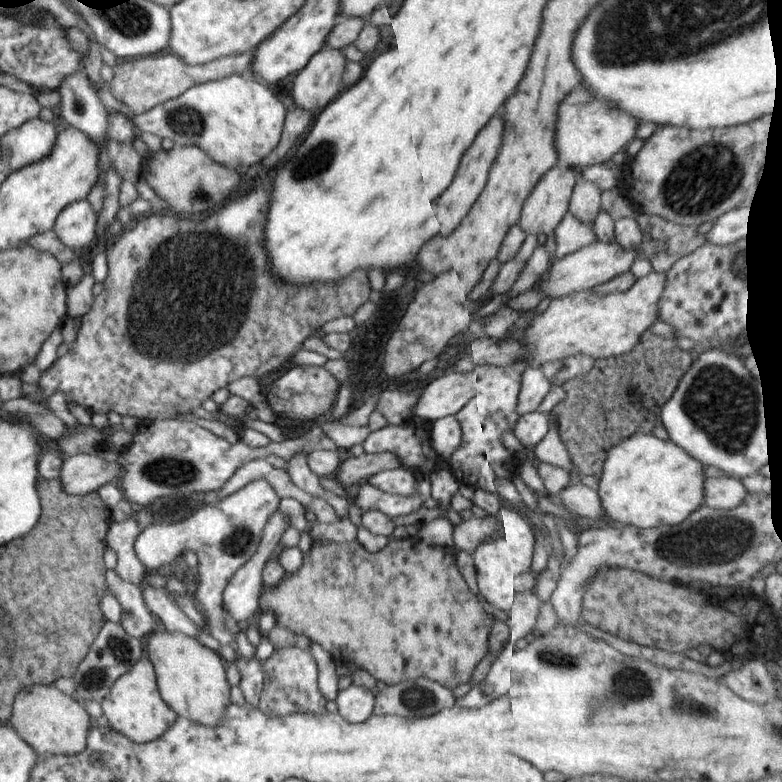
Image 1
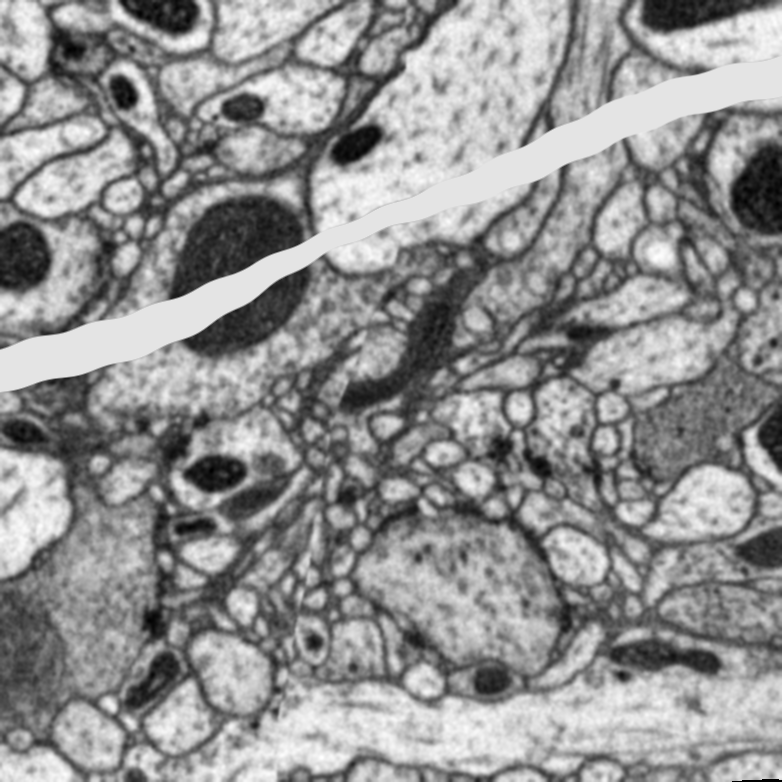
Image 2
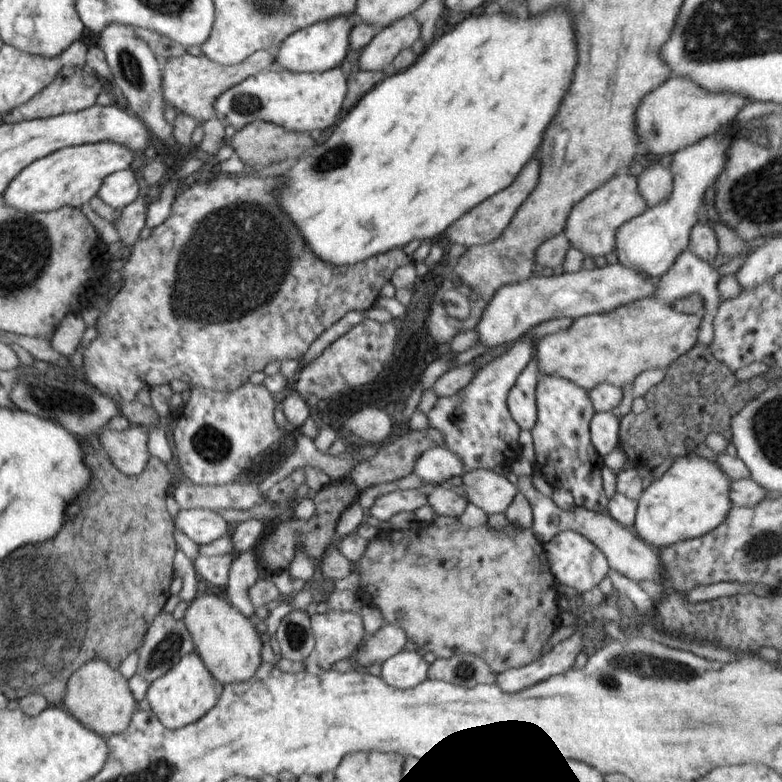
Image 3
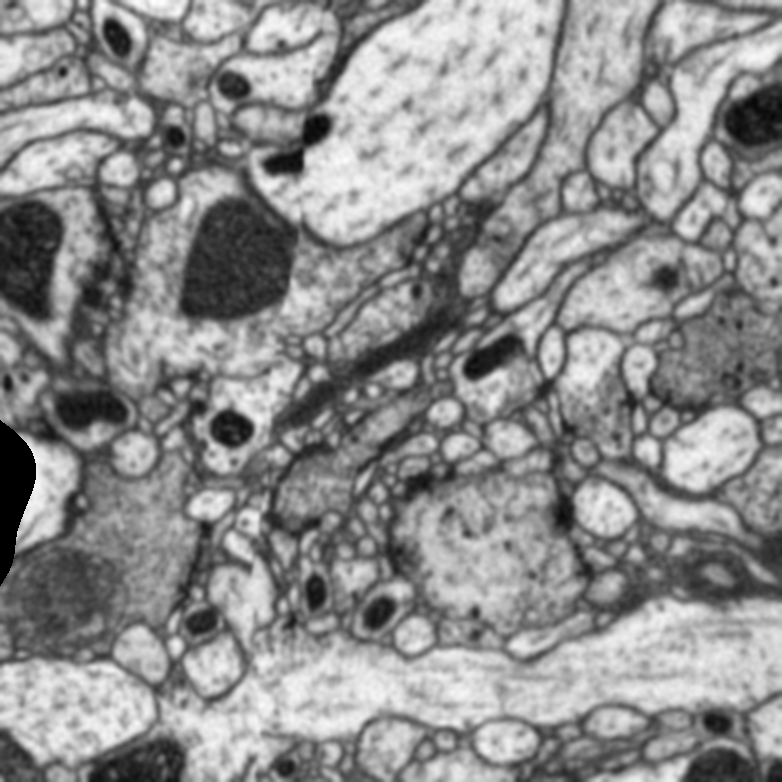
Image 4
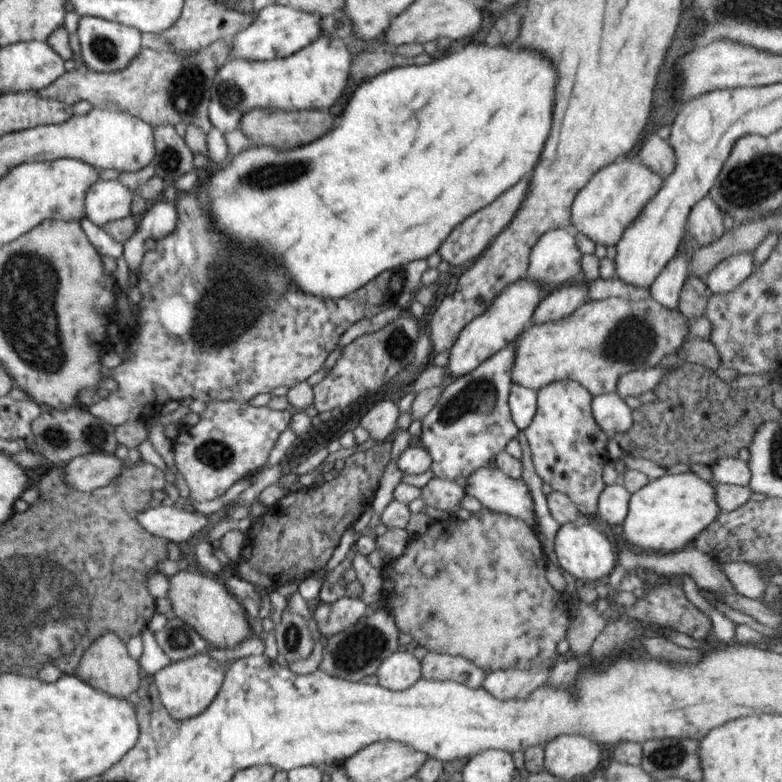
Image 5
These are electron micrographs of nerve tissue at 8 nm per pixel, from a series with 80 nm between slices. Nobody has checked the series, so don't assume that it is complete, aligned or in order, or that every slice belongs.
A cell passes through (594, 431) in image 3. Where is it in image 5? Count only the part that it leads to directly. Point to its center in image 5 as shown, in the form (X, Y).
(612, 412)

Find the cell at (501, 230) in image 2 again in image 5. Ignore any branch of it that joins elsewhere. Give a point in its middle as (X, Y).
(465, 245)

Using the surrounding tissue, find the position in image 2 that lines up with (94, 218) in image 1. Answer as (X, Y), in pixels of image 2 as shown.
(143, 193)

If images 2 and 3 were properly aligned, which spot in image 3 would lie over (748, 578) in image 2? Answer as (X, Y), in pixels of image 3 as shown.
(731, 582)

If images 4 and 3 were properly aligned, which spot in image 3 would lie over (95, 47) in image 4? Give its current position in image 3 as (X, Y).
(103, 62)

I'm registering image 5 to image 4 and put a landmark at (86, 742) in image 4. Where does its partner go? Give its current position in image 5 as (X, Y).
(47, 774)

